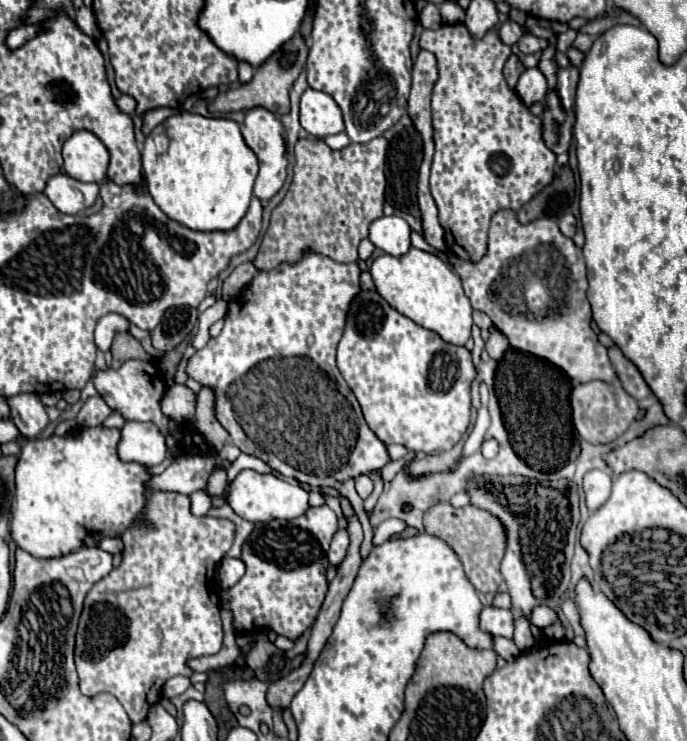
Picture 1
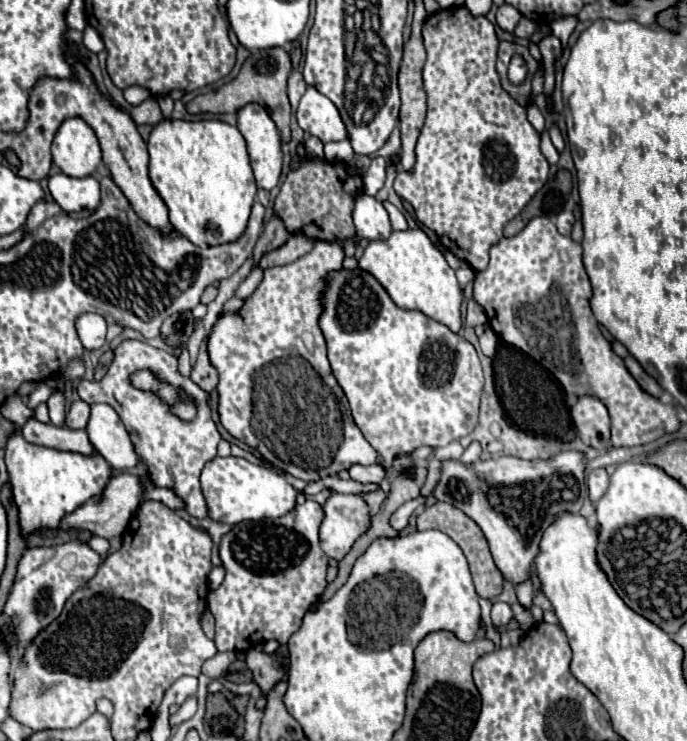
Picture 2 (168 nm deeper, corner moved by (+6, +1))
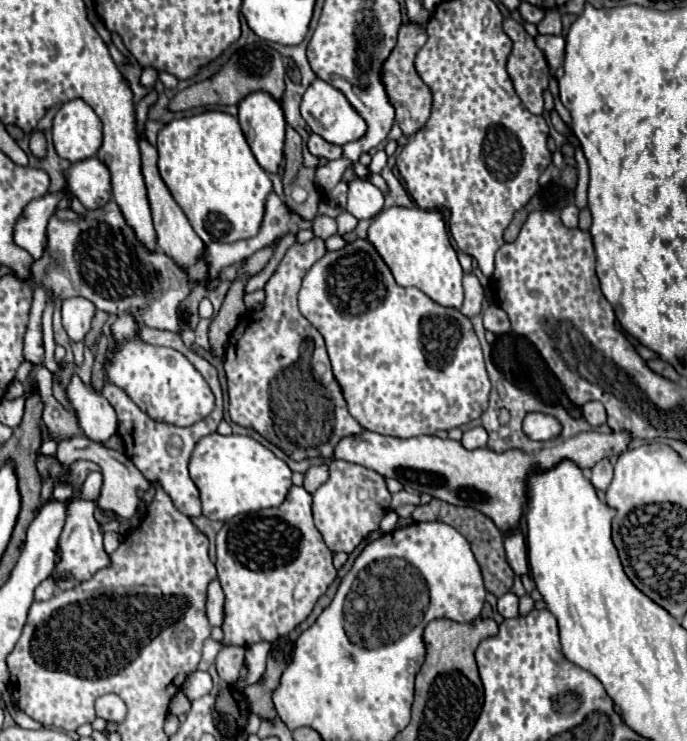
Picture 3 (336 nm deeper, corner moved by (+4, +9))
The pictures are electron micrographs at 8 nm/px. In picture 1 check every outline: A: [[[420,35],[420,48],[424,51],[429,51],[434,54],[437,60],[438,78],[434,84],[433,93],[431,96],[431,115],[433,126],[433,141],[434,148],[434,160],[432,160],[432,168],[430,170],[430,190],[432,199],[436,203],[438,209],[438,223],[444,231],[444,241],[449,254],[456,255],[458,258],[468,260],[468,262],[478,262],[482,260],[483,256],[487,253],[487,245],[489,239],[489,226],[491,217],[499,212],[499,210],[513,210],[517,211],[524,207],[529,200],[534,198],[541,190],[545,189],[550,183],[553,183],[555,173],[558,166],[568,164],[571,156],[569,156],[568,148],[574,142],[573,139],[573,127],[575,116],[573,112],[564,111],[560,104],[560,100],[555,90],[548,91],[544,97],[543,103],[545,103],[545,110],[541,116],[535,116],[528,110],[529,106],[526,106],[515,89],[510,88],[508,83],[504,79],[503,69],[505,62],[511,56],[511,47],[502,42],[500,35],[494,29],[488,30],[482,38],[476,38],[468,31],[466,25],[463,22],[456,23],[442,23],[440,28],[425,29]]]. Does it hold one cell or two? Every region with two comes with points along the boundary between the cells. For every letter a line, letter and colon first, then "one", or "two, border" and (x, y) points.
A: two, border (541, 116), (543, 142), (555, 155), (557, 166)

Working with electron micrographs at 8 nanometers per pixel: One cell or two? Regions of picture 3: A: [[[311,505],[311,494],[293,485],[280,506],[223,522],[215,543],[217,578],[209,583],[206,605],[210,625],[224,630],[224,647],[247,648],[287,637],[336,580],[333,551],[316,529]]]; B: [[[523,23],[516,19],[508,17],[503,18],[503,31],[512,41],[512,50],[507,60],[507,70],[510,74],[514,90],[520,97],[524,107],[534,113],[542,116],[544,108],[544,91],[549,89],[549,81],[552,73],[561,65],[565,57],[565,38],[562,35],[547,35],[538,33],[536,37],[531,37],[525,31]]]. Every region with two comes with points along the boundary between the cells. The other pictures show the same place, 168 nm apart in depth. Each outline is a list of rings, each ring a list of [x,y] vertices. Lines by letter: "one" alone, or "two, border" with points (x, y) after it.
A: two, border (216, 579), (224, 596), (224, 618), (221, 625)
B: two, border (535, 37), (534, 42), (543, 53), (551, 73)

